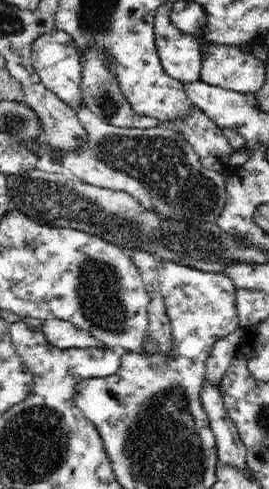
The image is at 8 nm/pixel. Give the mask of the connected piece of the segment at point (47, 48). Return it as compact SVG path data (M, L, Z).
M56 25L45 30L32 42L30 61L41 82L61 100L74 107L74 103L81 99L82 64L80 46L71 33L61 30Z

